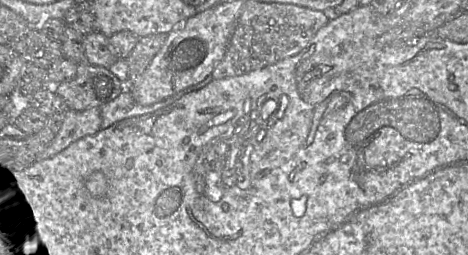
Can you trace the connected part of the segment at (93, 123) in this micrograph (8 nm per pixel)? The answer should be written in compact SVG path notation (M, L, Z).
M98 107L83 111L64 111L63 122L54 139L31 161L50 158L73 142L101 130L101 112Z

